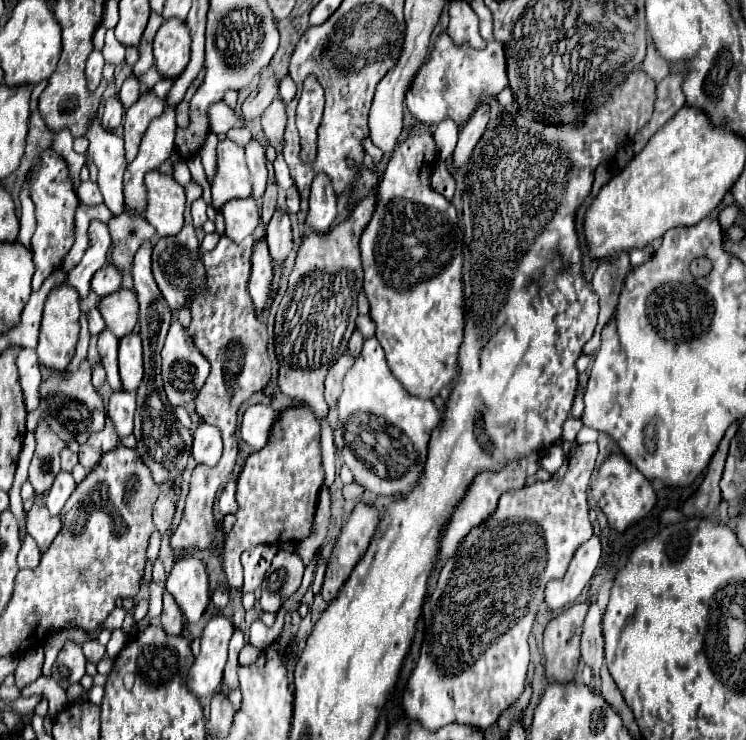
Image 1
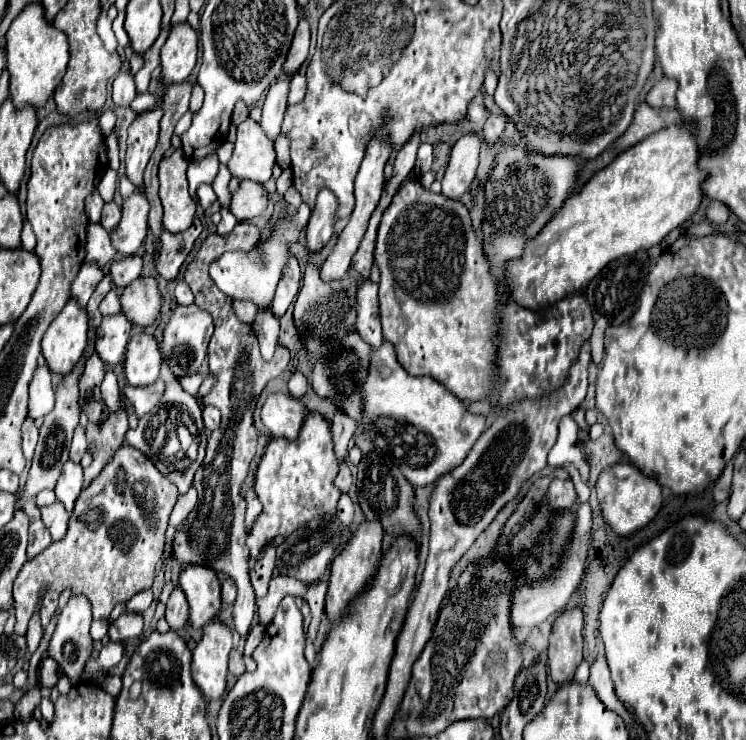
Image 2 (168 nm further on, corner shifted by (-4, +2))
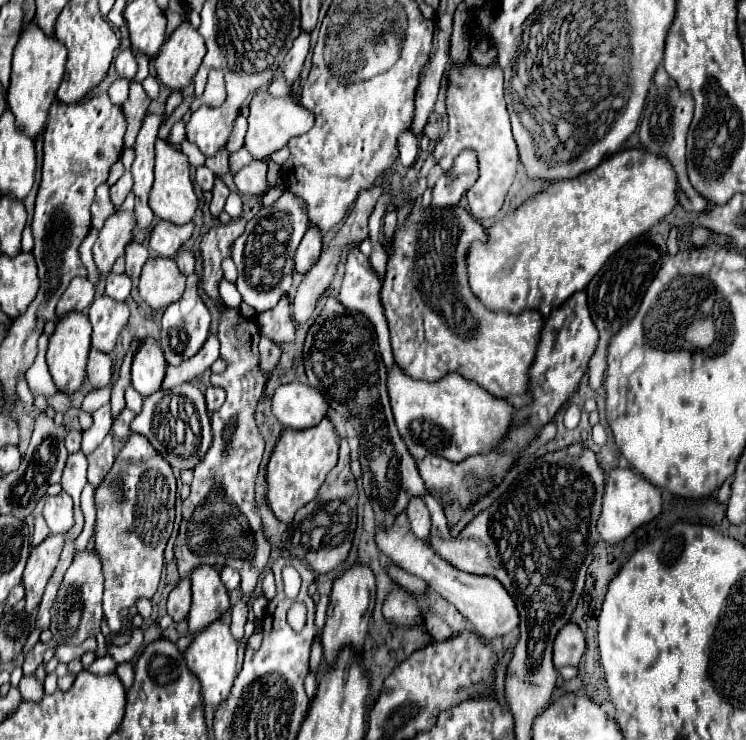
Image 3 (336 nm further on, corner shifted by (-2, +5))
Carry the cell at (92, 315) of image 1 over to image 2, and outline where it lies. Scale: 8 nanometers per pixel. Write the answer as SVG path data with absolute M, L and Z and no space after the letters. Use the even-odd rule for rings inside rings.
M110 290L104 296L104 300L100 302L100 314L108 316L108 314L114 314L114 312L120 312L120 294L116 290Z

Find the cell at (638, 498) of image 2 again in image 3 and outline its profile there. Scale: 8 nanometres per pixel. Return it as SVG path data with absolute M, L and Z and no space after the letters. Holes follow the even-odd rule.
M616 467L606 477L598 531L604 541L618 543L618 541L626 539L636 527L656 519L660 509L662 509L662 493L656 485L652 485L650 481L646 481L644 477L634 473L630 467Z

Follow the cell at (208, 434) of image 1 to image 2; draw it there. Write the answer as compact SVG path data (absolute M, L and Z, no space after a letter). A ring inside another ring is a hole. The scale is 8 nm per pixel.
M204 406L202 410L202 418L204 418L204 426L208 430L214 430L220 424L220 410L214 406Z

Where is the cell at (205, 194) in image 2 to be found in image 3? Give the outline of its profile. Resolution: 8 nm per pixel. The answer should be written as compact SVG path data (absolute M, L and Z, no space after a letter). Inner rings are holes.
M198 167L196 169L196 183L200 185L202 191L210 191L214 185L214 173L208 167Z

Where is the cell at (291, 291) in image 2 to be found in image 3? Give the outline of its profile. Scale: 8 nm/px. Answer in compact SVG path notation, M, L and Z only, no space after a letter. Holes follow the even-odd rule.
M284 293L282 301L274 309L260 313L256 317L256 323L260 327L260 333L266 335L268 339L272 339L276 343L292 341L294 339L294 323L292 323L292 315L290 315L288 293Z

